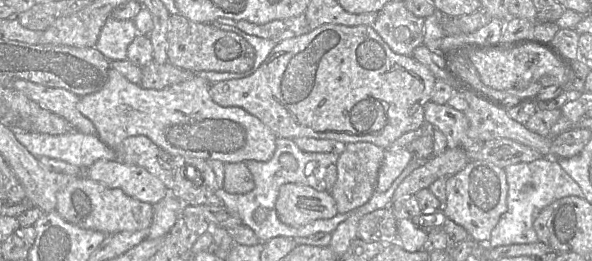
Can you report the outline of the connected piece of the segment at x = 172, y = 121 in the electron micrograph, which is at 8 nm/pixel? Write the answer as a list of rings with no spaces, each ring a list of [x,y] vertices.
[[[110,67],[105,85],[98,92],[80,98],[77,108],[96,128],[96,135],[108,147],[115,148],[123,140],[135,135],[144,135],[161,149],[173,154],[204,160],[219,160],[226,163],[248,160],[267,162],[276,149],[277,136],[261,122],[240,107],[222,107],[217,105],[210,94],[211,84],[195,74],[187,81],[168,86],[164,89],[146,89],[140,84],[127,80],[114,68]]]

